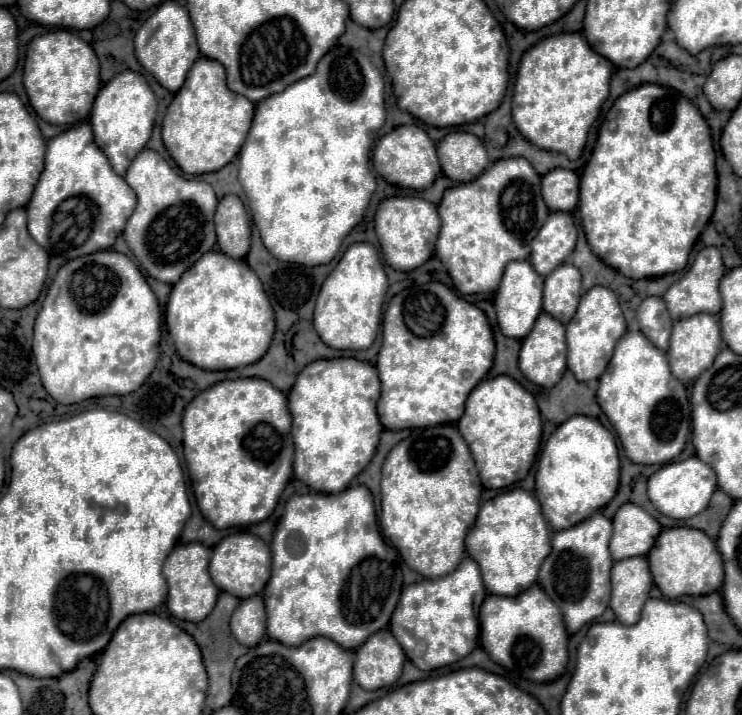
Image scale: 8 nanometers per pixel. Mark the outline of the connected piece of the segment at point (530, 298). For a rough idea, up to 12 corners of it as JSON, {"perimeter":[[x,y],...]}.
{"perimeter":[[509,262],[495,294],[499,328],[525,338],[541,314],[543,278]]}

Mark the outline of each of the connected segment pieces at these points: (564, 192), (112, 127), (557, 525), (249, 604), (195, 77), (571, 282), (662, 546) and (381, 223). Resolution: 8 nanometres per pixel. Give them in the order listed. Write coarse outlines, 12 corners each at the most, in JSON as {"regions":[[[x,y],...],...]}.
{"regions":[[[555,168],[541,178],[549,210],[575,210],[579,176]],[[123,70],[89,114],[97,146],[123,176],[145,148],[157,98]],[[571,416],[537,462],[553,530],[601,510],[619,486],[615,436]],[[261,596],[239,602],[231,632],[245,646],[265,636]],[[199,58],[167,108],[163,144],[185,174],[237,156],[253,102]],[[561,264],[545,276],[543,310],[567,324],[581,272]],[[665,528],[647,554],[667,598],[717,592],[723,562],[697,528]],[[385,198],[375,232],[391,268],[433,256],[441,222],[431,202]]]}

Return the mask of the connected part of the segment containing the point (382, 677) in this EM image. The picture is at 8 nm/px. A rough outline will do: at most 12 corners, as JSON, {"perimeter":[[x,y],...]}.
{"perimeter":[[389,628],[355,650],[353,680],[379,690],[401,676],[405,652]]}

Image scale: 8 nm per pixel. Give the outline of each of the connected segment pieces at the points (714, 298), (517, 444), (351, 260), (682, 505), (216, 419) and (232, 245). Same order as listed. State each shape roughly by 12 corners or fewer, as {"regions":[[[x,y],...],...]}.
{"regions":[[[705,246],[663,294],[673,320],[717,314],[725,266]],[[481,380],[457,422],[485,488],[523,480],[540,450],[535,398]],[[351,244],[317,296],[313,326],[337,350],[377,336],[387,274]],[[697,456],[665,464],[647,482],[661,514],[677,520],[705,510],[715,490]],[[223,380],[185,406],[215,528],[265,520],[293,472],[285,394]],[[235,194],[219,200],[217,246],[231,258],[249,252],[249,218]]]}

